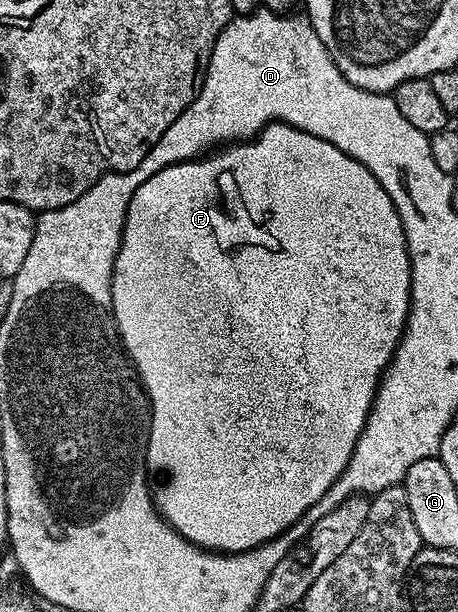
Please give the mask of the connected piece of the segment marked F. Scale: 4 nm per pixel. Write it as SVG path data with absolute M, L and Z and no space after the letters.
M270 122L263 126L259 134L251 140L241 140L235 144L225 145L219 152L192 158L188 162L175 162L172 166L154 172L154 176L150 176L150 180L138 184L138 192L134 192L128 205L122 240L112 269L112 321L116 323L119 345L128 355L131 365L140 379L140 385L144 387L148 395L150 425L144 461L147 473L150 475L152 504L161 518L169 526L174 527L190 544L201 546L203 550L235 556L252 550L255 546L262 545L263 542L274 540L279 534L287 532L306 511L314 508L314 504L318 504L318 500L322 500L322 496L326 496L326 492L334 484L334 480L338 480L338 476L342 476L342 472L348 467L348 461L352 459L354 452L354 444L358 444L358 436L368 419L368 413L372 407L372 397L375 396L376 389L380 387L380 378L387 366L391 364L400 338L404 335L404 325L411 307L412 269L406 244L406 232L402 228L398 208L394 208L390 196L386 196L386 188L382 188L382 184L378 184L378 180L374 180L374 172L370 172L370 168L366 168L346 152L334 148L334 144L330 144L318 136L310 136L310 132L302 132L285 122Z

